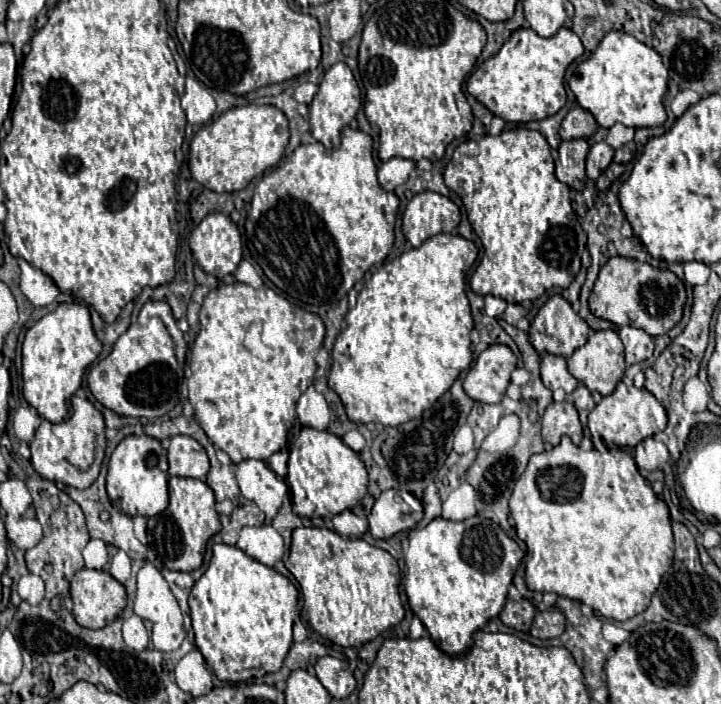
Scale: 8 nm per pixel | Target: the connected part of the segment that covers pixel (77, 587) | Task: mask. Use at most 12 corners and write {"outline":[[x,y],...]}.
{"outline":[[81,568],[71,580],[73,616],[103,628],[125,608],[109,572]]}

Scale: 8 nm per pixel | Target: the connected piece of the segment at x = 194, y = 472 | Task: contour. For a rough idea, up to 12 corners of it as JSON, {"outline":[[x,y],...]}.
{"outline":[[189,436],[169,438],[169,476],[205,480],[209,458]]}

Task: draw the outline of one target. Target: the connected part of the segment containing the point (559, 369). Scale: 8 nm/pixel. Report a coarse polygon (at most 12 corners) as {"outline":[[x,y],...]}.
{"outline":[[545,354],[541,380],[549,390],[571,394],[577,380],[563,356]]}

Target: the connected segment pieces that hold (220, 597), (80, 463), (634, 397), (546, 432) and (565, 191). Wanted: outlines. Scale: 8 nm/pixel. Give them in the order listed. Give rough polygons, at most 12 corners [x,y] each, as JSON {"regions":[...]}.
{"regions":[[[237,546],[191,588],[195,646],[221,682],[283,666],[297,594]],[[73,396],[63,424],[35,432],[31,464],[41,478],[87,488],[99,476],[103,414]],[[621,380],[591,410],[607,444],[637,446],[665,430],[653,394]],[[553,402],[541,418],[543,440],[567,434],[579,444],[583,430],[571,402]],[[547,140],[455,148],[445,184],[485,254],[475,294],[567,288],[587,236]]]}

